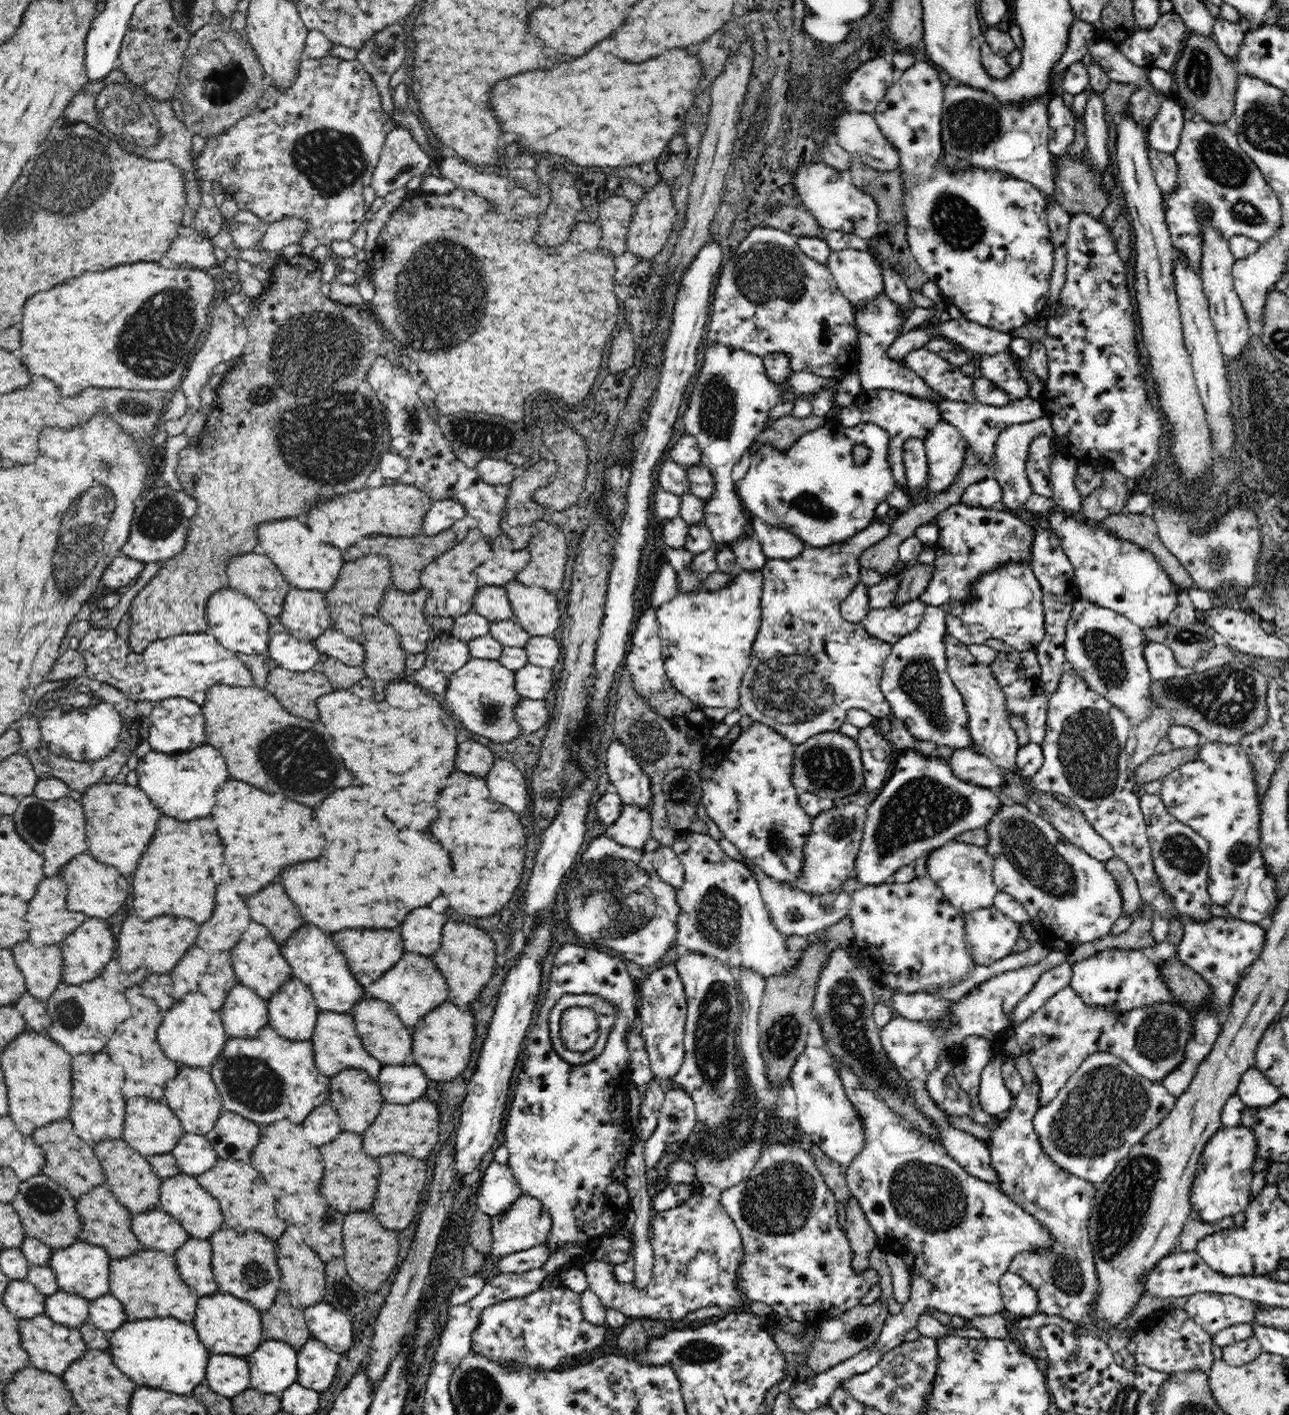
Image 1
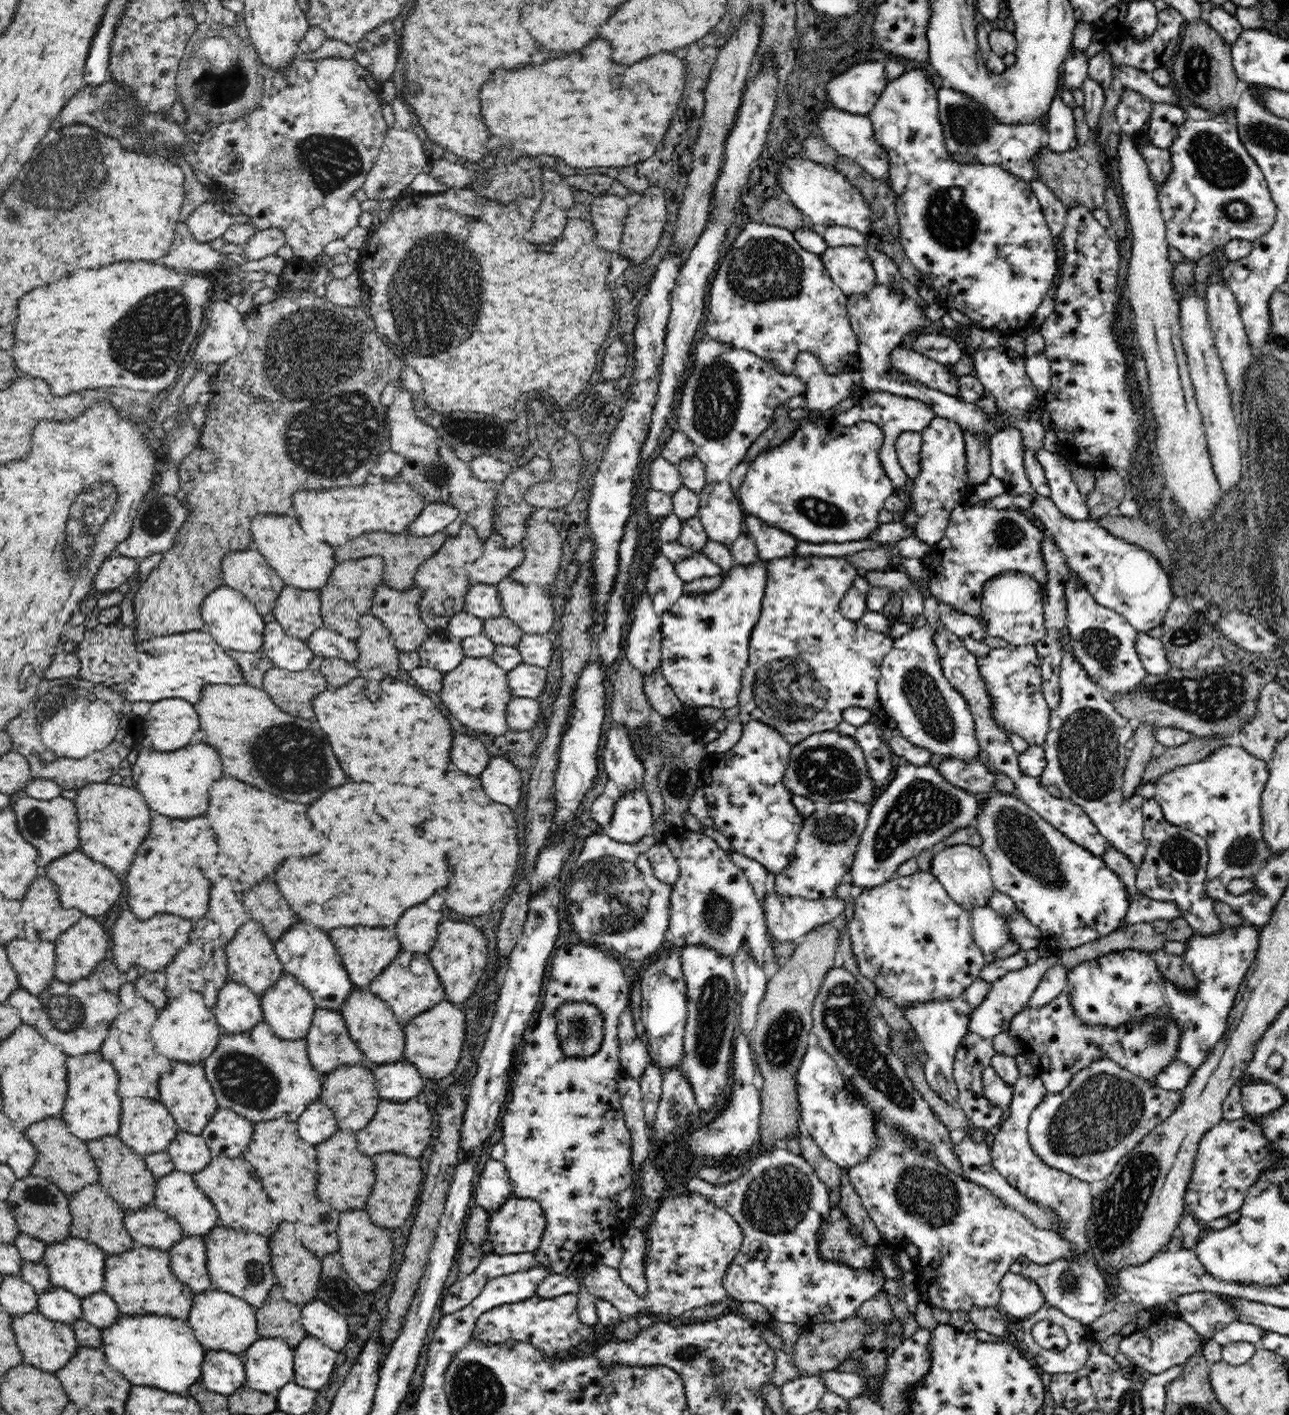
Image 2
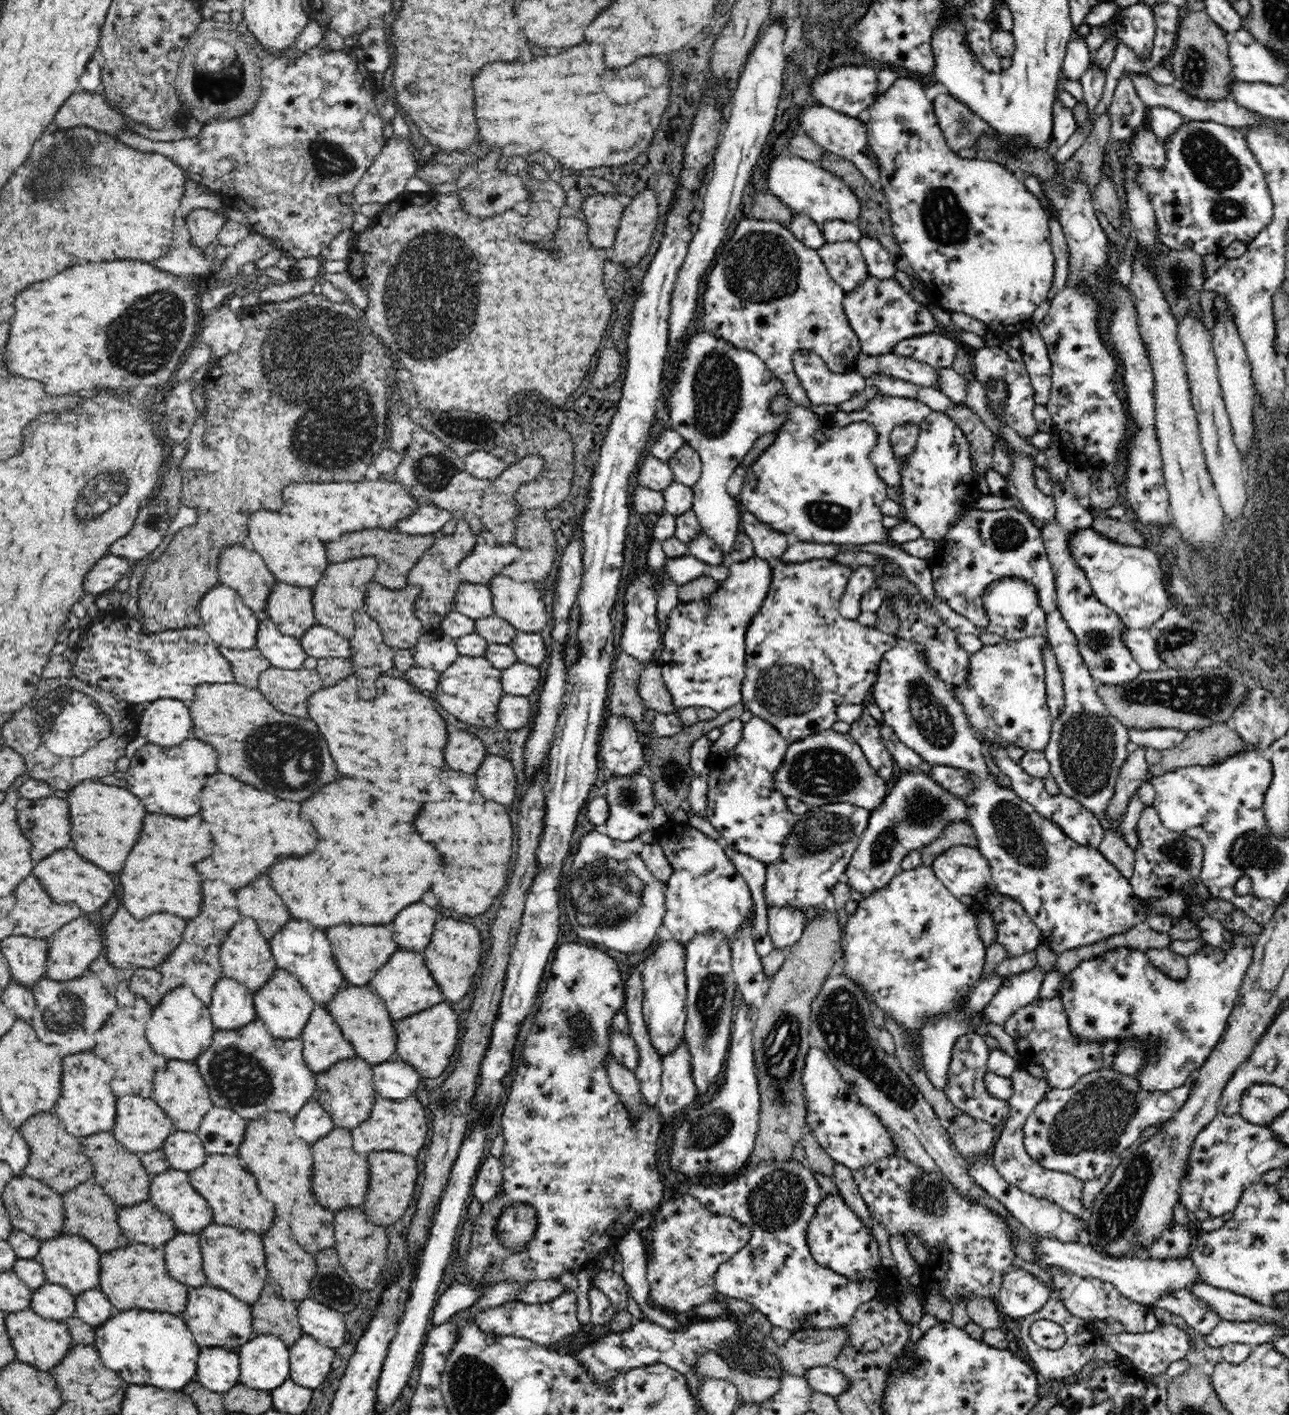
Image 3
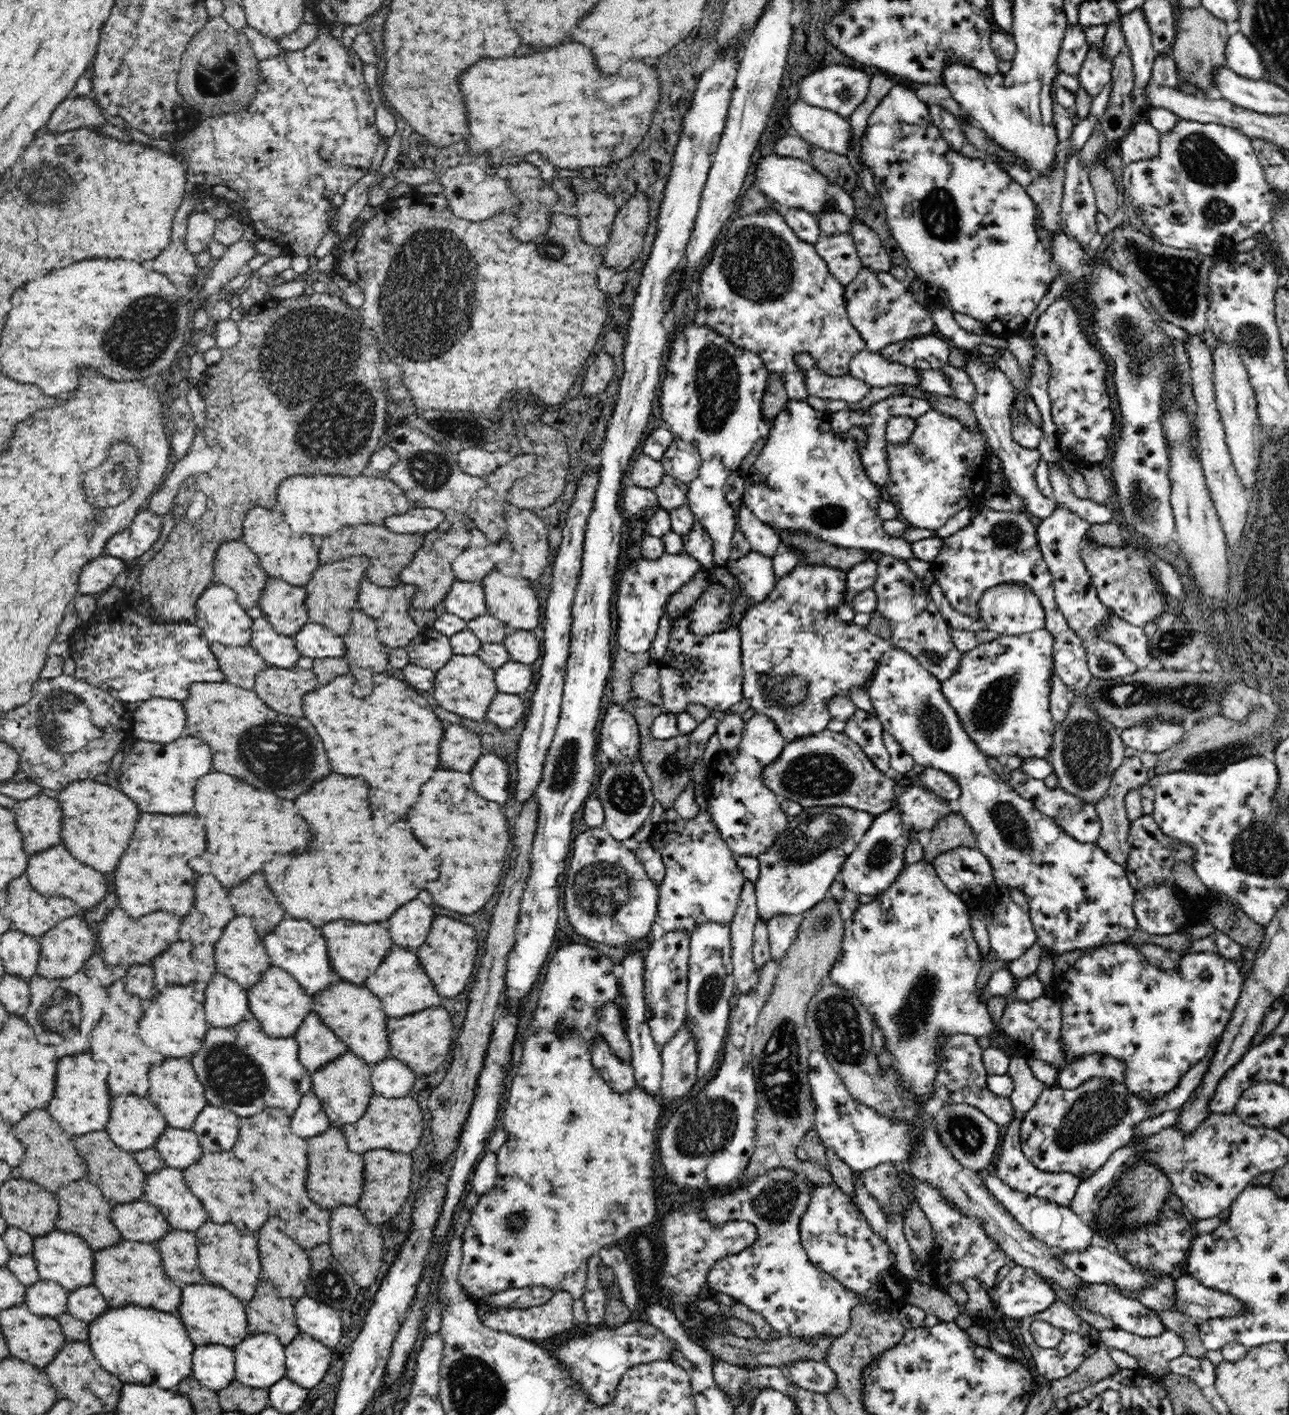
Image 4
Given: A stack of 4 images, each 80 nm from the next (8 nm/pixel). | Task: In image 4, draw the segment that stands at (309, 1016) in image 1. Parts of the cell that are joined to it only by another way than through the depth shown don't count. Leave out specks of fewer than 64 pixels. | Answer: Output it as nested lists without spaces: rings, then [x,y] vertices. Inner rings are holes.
[[[270,966],[262,978],[247,992],[247,1005],[255,1021],[259,1022],[266,1034],[272,1038],[292,1038],[312,1010],[312,997],[286,972],[277,966]]]

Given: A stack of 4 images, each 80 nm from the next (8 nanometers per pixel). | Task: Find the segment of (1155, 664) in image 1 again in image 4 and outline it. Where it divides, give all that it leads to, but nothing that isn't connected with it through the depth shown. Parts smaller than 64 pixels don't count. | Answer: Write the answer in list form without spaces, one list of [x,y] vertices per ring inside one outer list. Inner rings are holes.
[[[1110,611],[1106,622],[1094,626],[1094,636],[1102,637],[1118,645],[1122,653],[1134,662],[1138,669],[1147,669],[1153,661],[1150,655],[1150,639],[1143,627],[1134,626]]]

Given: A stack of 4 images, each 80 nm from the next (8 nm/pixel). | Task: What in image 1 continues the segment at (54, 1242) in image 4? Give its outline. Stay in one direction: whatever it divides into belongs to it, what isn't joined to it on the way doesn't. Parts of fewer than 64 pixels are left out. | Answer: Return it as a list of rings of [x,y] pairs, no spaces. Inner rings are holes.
[[[78,1240],[68,1247],[53,1249],[47,1264],[54,1272],[54,1278],[60,1290],[77,1294],[90,1301],[108,1292],[111,1259],[106,1249]]]

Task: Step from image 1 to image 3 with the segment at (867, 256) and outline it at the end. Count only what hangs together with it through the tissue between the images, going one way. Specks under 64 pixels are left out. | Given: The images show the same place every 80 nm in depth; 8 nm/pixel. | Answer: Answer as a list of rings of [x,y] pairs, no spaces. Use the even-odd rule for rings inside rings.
[[[849,239],[824,242],[817,251],[833,281],[845,292],[856,290],[868,278],[866,259],[858,243]]]

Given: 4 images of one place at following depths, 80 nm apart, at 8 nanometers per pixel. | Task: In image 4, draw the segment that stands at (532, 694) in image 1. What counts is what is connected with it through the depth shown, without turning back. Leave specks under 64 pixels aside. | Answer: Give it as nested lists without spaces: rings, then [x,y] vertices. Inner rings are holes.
[[[510,660],[495,671],[494,682],[498,692],[517,695],[533,684],[534,672],[530,665]]]

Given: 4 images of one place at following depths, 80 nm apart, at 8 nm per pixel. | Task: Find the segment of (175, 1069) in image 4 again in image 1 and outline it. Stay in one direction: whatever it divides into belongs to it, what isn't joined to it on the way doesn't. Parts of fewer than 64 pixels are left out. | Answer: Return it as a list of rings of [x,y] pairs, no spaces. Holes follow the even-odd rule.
[[[182,1065],[182,1068],[175,1072],[174,1078],[166,1080],[164,1096],[166,1096],[164,1102],[174,1111],[185,1133],[189,1134],[206,1136],[211,1128],[215,1126],[215,1120],[224,1109],[218,1089],[212,1081],[208,1069]]]

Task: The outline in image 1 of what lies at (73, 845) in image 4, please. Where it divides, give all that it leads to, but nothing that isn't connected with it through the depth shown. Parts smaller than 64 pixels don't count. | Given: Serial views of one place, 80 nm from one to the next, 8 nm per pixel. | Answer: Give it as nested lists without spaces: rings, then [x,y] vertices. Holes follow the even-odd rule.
[[[98,783],[90,786],[82,793],[80,799],[83,808],[83,836],[86,836],[86,844],[88,854],[94,856],[98,862],[116,866],[122,874],[132,874],[134,866],[138,866],[138,858],[142,858],[142,850],[146,850],[146,842],[150,842],[150,838],[154,838],[154,826],[158,824],[158,818],[162,814],[158,814],[158,810],[154,810],[154,806],[150,806],[150,797],[138,786],[130,786],[128,783]]]

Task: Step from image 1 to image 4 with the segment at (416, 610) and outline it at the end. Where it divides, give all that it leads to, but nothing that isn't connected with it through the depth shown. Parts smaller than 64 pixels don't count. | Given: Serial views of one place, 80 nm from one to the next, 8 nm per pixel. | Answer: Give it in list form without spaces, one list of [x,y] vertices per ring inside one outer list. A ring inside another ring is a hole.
[[[367,578],[360,582],[358,588],[358,596],[356,596],[357,604],[368,617],[375,620],[376,636],[380,639],[380,643],[387,648],[406,649],[420,632],[420,627],[408,613],[408,604],[410,598],[414,596],[416,588],[410,584],[400,584],[396,587],[380,587],[373,584]]]

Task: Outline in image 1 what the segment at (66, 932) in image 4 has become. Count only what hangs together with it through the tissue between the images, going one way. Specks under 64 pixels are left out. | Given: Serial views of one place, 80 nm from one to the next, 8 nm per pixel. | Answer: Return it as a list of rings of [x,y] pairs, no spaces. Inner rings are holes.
[[[87,917],[59,943],[62,951],[62,982],[78,986],[82,982],[100,977],[102,968],[115,958],[115,940],[105,919]]]

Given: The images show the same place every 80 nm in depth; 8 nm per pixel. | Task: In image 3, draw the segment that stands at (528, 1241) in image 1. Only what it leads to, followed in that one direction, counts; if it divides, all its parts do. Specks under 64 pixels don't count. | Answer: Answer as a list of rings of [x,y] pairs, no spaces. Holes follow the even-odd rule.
[[[526,1204],[508,1206],[498,1220],[500,1239],[508,1249],[523,1249],[535,1228],[535,1213]]]

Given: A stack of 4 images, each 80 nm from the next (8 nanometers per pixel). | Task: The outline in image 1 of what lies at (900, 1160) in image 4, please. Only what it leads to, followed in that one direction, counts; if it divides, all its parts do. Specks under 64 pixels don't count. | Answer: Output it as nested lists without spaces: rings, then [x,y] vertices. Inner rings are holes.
[[[805,1047],[794,1064],[790,1082],[797,1096],[798,1116],[795,1122],[800,1122],[801,1132],[805,1132],[806,1136],[810,1138],[810,1142],[817,1145],[832,1161],[836,1161],[842,1166],[852,1164],[854,1158],[865,1149],[866,1133],[862,1118],[859,1118],[854,1105],[846,1096],[842,1079],[840,1079],[838,1063],[832,1059],[830,1051],[824,1047]]]

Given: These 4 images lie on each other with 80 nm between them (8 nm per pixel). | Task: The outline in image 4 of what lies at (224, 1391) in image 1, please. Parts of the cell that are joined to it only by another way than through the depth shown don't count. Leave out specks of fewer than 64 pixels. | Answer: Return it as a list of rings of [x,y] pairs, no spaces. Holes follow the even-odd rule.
[[[215,1344],[195,1345],[191,1374],[198,1384],[210,1390],[226,1388],[235,1379],[233,1349]]]

